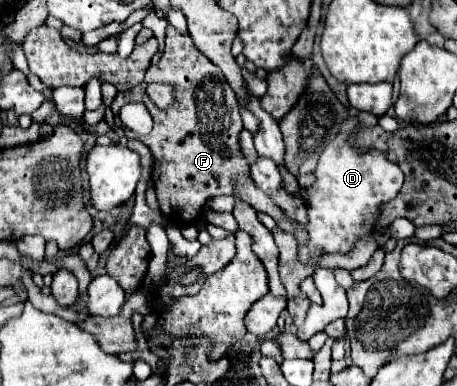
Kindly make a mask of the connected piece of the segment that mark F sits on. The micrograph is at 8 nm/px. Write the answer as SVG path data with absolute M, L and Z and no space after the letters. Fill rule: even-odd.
M168 25L166 29L166 49L164 49L164 55L162 59L156 63L156 65L150 65L148 71L146 71L146 77L140 85L136 85L134 89L128 89L128 91L118 91L116 99L112 101L110 109L114 113L114 125L116 127L122 127L124 129L124 135L128 139L132 139L132 129L120 125L120 119L118 119L118 113L120 113L120 107L126 105L126 103L132 103L132 101L140 101L148 107L152 119L154 119L154 129L146 135L146 137L140 137L140 141L144 145L150 147L152 155L154 155L154 171L152 171L152 181L154 181L154 189L156 189L156 197L158 197L158 203L160 203L160 211L166 219L168 225L192 225L192 223L198 223L204 215L204 205L216 197L216 195L232 195L232 197L238 197L242 201L246 201L248 205L252 205L256 211L262 211L262 213L268 213L280 227L282 231L290 231L292 235L296 235L298 241L302 241L304 235L304 227L292 219L288 219L282 209L278 209L270 197L266 193L262 193L262 189L258 189L250 177L250 169L248 169L248 161L240 149L240 131L242 131L242 119L240 119L240 107L238 107L238 99L236 99L236 93L232 91L232 87L228 85L226 77L222 77L220 69L210 63L208 57L202 57L202 53L194 47L192 39L186 37L186 35L180 35L172 25ZM148 83L172 83L176 87L176 103L170 111L160 111L144 93L146 85Z

